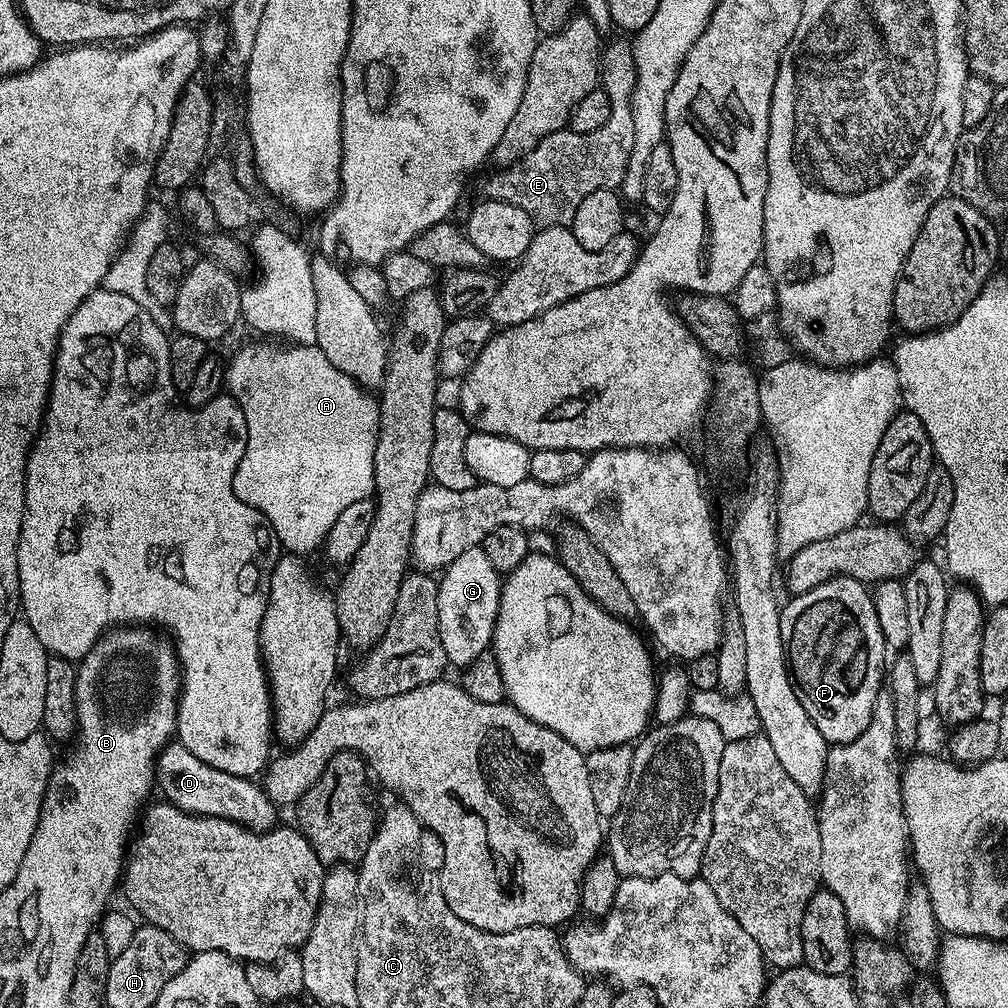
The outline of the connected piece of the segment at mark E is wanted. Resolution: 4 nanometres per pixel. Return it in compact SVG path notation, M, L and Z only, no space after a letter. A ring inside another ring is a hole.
M616 40L602 52L602 89L609 96L610 116L596 133L583 136L561 130L542 138L516 164L501 167L484 184L483 195L489 200L510 202L530 214L533 225L540 228L571 225L578 202L594 190L619 189L630 158L629 145L634 142L631 96L635 88L635 54L627 40Z

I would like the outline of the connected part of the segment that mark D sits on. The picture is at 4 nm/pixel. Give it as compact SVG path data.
M169 742L156 757L156 784L159 791L160 788L164 791L163 799L167 803L195 816L226 818L258 833L277 827L277 805L272 803L255 779L226 774L226 770L218 770L190 754L190 750L179 742Z

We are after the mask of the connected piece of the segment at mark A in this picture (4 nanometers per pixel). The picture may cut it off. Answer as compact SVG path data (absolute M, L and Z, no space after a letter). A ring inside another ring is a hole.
M244 344L229 359L226 364L226 388L227 391L238 402L242 414L246 418L246 430L248 431L248 441L246 450L242 454L242 462L238 462L238 470L234 470L234 494L246 506L258 510L268 520L268 525L274 530L274 534L280 540L280 547L285 553L301 558L307 557L307 552L312 552L323 545L324 539L328 536L330 526L334 526L338 514L346 510L346 506L351 506L359 500L369 499L373 495L376 487L374 478L374 446L376 445L376 431L380 428L380 409L377 401L372 400L367 391L361 388L355 380L351 380L322 350L315 346L286 346L288 348L275 348L272 344Z

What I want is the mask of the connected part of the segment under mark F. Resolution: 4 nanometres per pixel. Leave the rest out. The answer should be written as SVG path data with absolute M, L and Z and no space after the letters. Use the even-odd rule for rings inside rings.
M835 576L806 594L792 596L789 601L780 613L780 629L798 702L802 702L814 726L818 726L818 734L822 734L829 745L850 743L869 726L879 694L886 684L886 645L882 626L878 626L878 614L874 614L872 593L861 580Z

